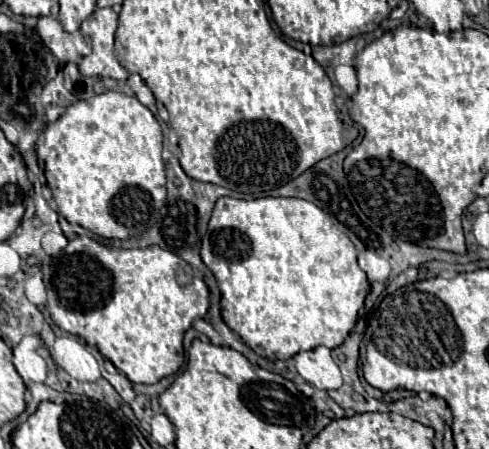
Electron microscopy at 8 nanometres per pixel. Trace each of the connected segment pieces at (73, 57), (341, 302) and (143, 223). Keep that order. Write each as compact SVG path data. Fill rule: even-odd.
M39 17L36 30L39 33L39 37L41 37L41 41L45 43L45 47L61 63L79 61L87 53L91 53L91 47L83 39L81 33L67 33L67 31L63 31L61 23L57 19L53 19L53 17Z
M221 197L215 203L208 233L202 239L200 256L219 283L223 295L221 317L257 355L289 359L317 345L335 349L347 339L369 293L369 283L359 269L355 251L356 246L365 244L335 217L299 198L260 197L243 201Z
M107 91L101 95L95 95L91 99L85 101L75 101L73 105L69 105L65 109L65 113L55 122L48 123L44 128L44 142L37 149L37 156L47 156L45 160L45 177L47 187L53 193L53 199L57 203L57 213L63 215L69 223L77 223L89 231L93 231L95 235L103 237L103 239L129 239L129 237L137 237L143 231L147 231L153 223L155 223L155 215L159 213L161 205L165 203L165 163L161 157L163 151L163 129L159 125L159 121L155 119L155 115L137 101L137 97L125 95L125 93L115 93L115 91Z

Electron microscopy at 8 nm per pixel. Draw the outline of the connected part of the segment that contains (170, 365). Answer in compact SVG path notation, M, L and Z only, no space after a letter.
M87 235L69 241L59 257L51 257L43 267L43 283L47 287L47 309L53 323L71 335L83 337L87 345L95 345L121 373L133 383L153 385L173 375L183 365L183 335L197 317L209 309L209 289L203 279L193 275L191 265L171 251L157 245L145 249L109 249Z

